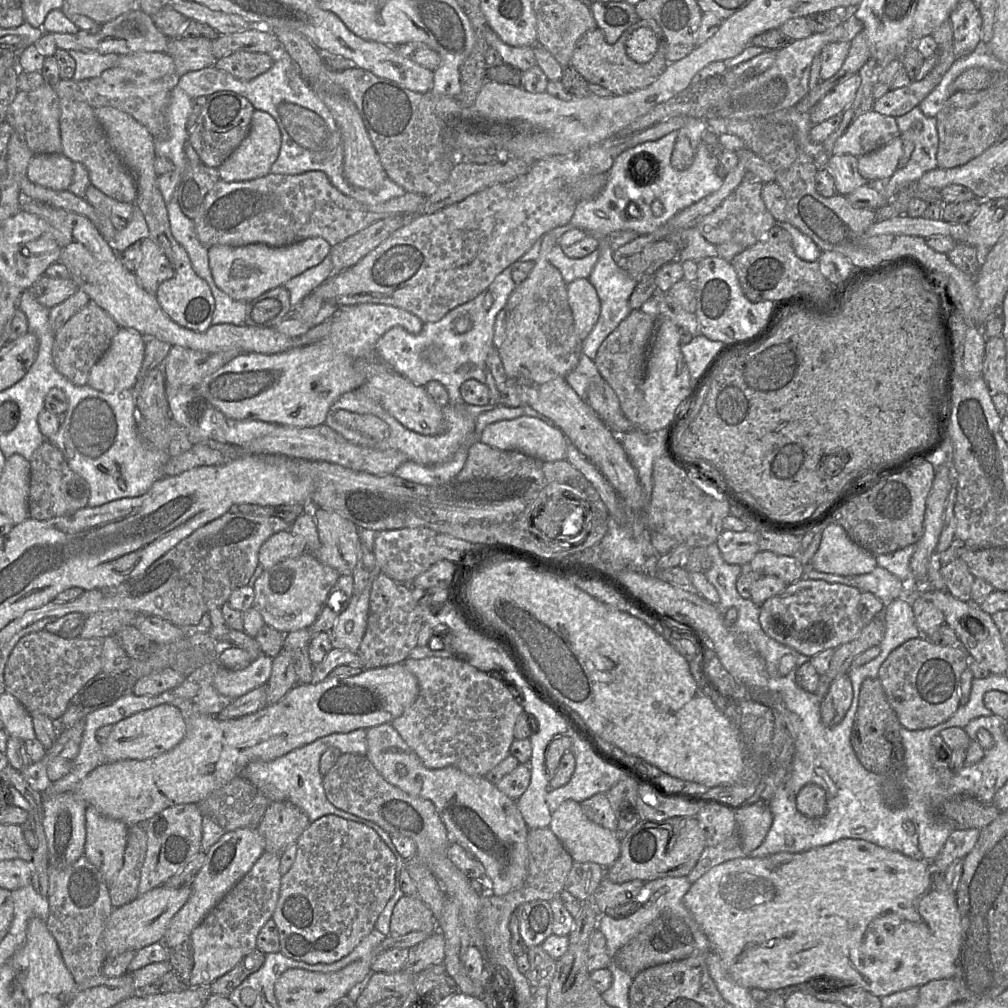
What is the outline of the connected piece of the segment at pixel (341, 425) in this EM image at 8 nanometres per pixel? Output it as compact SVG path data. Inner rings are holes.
M356 389L342 395L331 405L324 425L354 444L376 450L398 450L407 456L408 461L421 465L436 465L450 460L463 445L474 438L475 418L495 407L496 405L490 403L484 406L467 404L465 407L445 405L445 430L439 435L422 435L405 427L375 400Z

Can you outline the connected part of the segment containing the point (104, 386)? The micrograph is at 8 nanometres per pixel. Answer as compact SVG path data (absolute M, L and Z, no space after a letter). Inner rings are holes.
M119 328L101 359L91 368L87 385L105 393L132 389L140 372L145 337L133 329Z

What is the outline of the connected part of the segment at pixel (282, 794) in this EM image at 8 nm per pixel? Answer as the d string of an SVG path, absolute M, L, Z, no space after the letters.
M358 729L348 733L333 733L321 737L310 744L296 748L272 761L252 762L248 764L244 769L245 776L243 777L250 783L252 783L255 787L257 787L270 802L288 801L300 808L308 816L310 823L315 822L319 818L326 815L335 815L349 821L363 824L374 830L381 837L385 844L391 849L397 860L394 894L386 904L382 913L379 915L375 924L375 928L379 932L388 936L390 934L390 922L394 907L397 902L404 896L404 893L401 889L401 870L404 867L406 860L401 857L401 854L394 846L391 836L388 832L369 820L363 819L336 808L327 799L323 788L323 776L320 773L321 756L330 747L339 749L342 754L351 753L360 756L366 756L366 732L367 729Z

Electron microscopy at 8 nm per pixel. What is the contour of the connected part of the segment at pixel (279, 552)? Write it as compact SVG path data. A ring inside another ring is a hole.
M290 530L270 536L259 550L259 562L263 569L270 569L287 558L296 558L306 552L305 540Z

